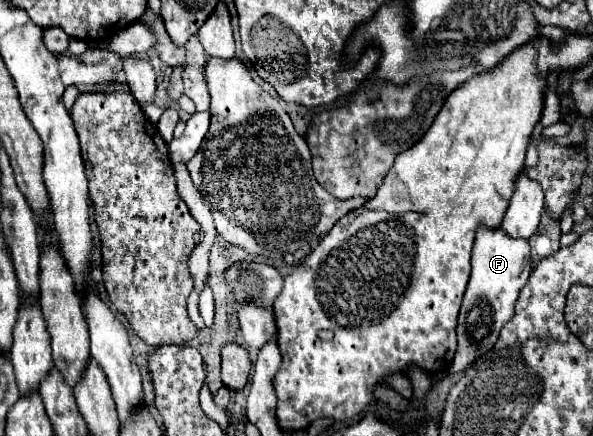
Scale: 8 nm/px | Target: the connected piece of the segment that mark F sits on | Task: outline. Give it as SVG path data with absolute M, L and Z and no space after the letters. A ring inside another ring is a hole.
M480 226L472 250L472 274L458 318L458 350L450 372L462 372L476 358L486 354L500 334L500 328L514 316L514 304L532 272L530 246L526 238L510 238L502 228Z

